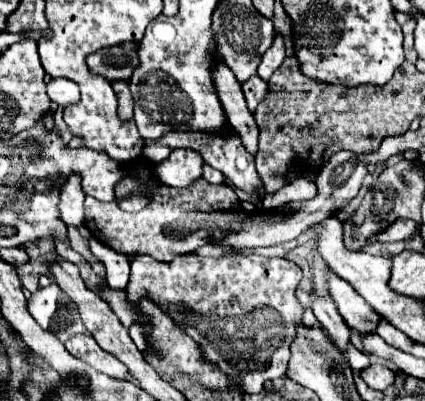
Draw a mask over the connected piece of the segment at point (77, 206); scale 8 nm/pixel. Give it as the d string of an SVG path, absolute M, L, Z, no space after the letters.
M69 176L67 182L61 186L61 220L67 226L81 226L83 224L83 190L81 190L81 178Z

